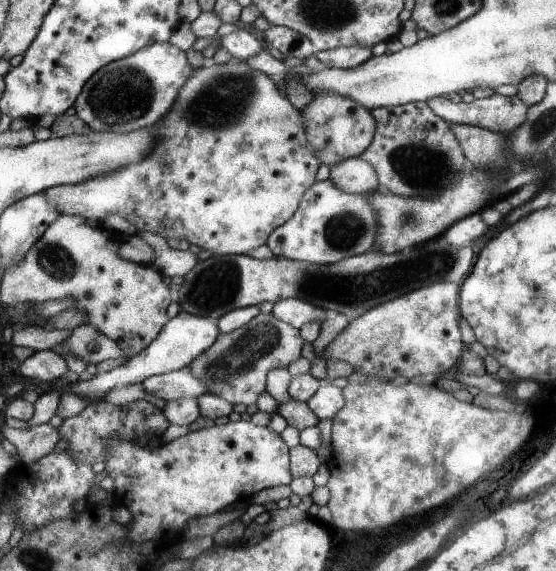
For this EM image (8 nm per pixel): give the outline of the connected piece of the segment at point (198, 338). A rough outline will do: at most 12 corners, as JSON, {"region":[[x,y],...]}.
{"region":[[178,311],[121,365],[68,390],[90,403],[112,387],[177,371],[219,332],[214,319]]}

